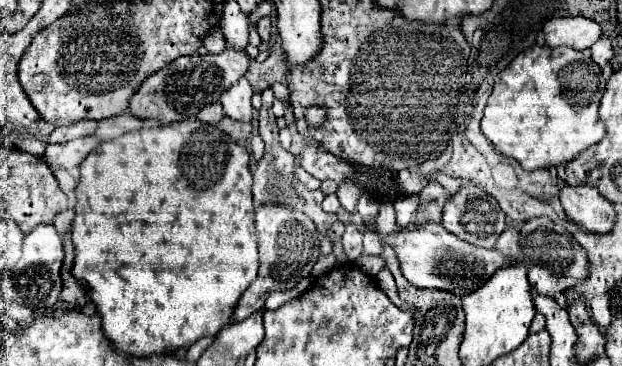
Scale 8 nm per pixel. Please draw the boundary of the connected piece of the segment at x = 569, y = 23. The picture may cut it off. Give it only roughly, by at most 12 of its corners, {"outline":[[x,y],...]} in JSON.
{"outline":[[583,16],[551,18],[547,46],[587,50],[601,26]]}

